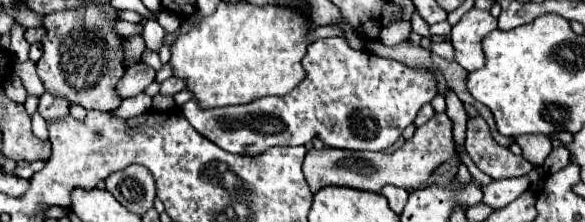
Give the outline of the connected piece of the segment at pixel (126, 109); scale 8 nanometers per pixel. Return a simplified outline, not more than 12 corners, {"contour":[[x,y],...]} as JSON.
{"contour":[[141,93],[123,99],[113,115],[137,117],[151,109],[151,97]]}

